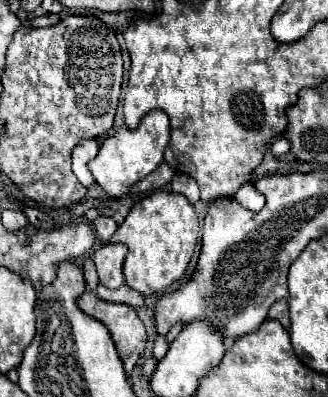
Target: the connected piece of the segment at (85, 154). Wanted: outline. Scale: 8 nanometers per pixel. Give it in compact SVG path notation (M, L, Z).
M93 138L81 140L81 142L75 146L75 150L73 150L73 160L71 160L73 172L75 172L75 176L79 178L79 182L81 182L85 188L89 188L89 186L95 184L95 180L93 180L93 176L91 176L87 164L97 156L97 152L99 152L99 142L93 140Z

